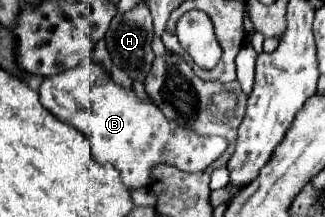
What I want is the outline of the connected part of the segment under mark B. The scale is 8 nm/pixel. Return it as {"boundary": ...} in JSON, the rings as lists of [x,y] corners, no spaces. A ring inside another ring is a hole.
{"boundary":[[[83,60],[69,70],[43,78],[39,96],[41,104],[53,116],[75,126],[89,138],[93,152],[97,152],[97,164],[113,164],[129,188],[147,186],[149,170],[159,162],[169,162],[185,172],[197,172],[207,168],[227,148],[227,142],[219,136],[205,138],[167,120],[155,104],[147,104],[133,90],[115,84],[93,60]]]}

